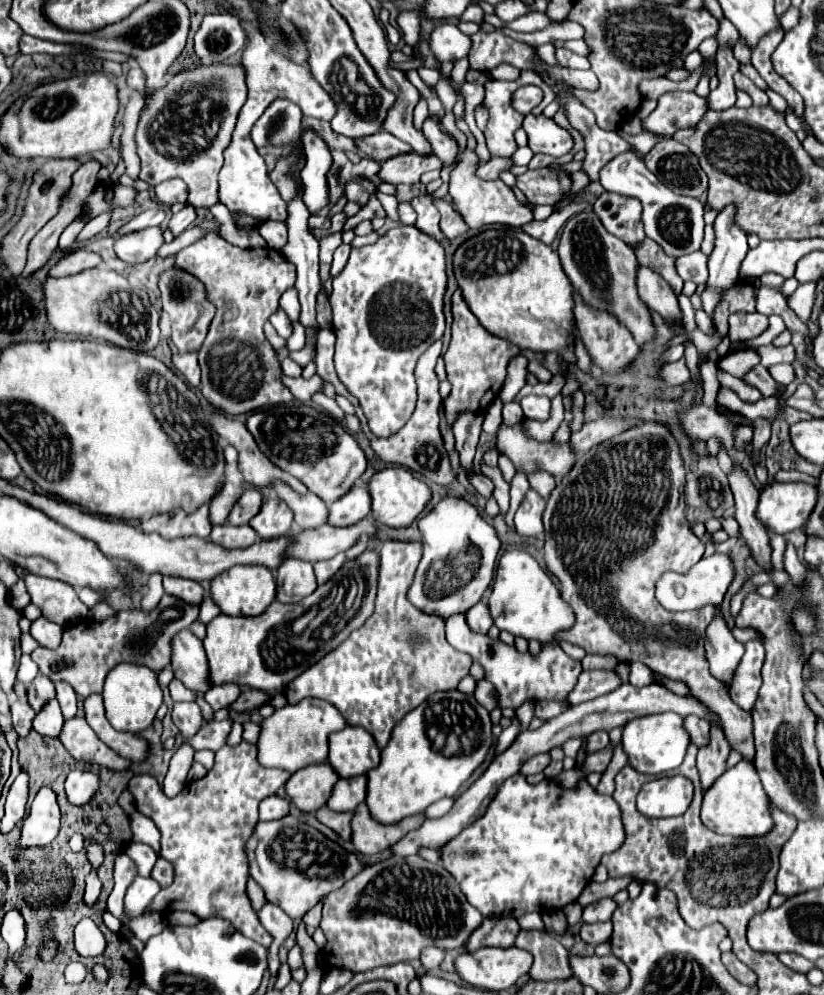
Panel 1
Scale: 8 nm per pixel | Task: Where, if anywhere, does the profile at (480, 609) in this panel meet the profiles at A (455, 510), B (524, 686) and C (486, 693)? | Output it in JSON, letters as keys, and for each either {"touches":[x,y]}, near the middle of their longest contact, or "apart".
{"A":{"touches":[472,606]},"B":{"touches":[471,629]},"C":"apart"}

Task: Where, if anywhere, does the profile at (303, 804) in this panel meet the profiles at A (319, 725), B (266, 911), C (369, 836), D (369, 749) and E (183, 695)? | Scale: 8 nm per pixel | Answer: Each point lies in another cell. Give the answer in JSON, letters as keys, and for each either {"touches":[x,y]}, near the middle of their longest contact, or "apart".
{"A":{"touches":[308,765]},"B":"apart","C":"apart","D":{"touches":[332,768]},"E":"apart"}

